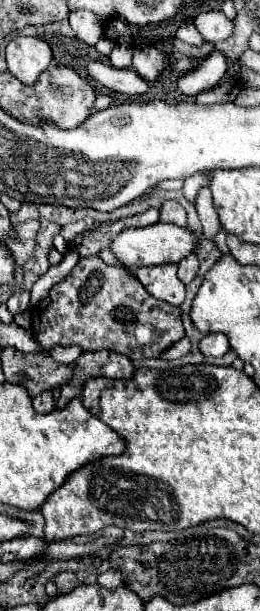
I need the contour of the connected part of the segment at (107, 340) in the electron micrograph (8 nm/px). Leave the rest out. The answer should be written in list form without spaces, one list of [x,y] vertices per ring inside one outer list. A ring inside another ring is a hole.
[[[99,257],[79,259],[75,269],[51,289],[49,297],[43,299],[33,313],[31,331],[45,349],[55,345],[79,345],[85,351],[107,349],[117,351],[131,361],[139,361],[161,357],[163,351],[185,337],[179,307],[155,299],[145,291],[135,275],[123,267],[107,265]],[[139,325],[153,327],[153,337],[145,345],[141,345],[135,337],[135,329]]]

